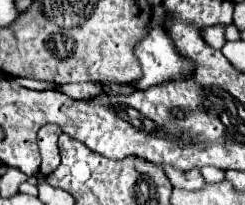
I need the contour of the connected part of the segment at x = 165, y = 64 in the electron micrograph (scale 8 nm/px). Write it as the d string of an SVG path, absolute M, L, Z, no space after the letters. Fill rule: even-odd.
M151 20L149 34L135 48L137 60L143 68L143 78L135 82L135 88L149 88L155 84L191 78L195 64L191 58L183 56L171 36L167 36L159 20Z

